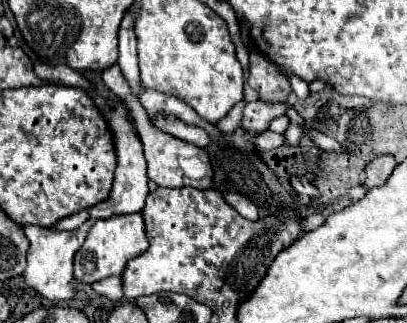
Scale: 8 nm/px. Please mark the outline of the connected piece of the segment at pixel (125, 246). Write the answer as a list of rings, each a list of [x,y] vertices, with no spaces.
[[[141,213],[97,219],[95,225],[89,229],[83,247],[75,253],[75,279],[83,283],[95,283],[109,275],[121,275],[127,261],[145,253],[147,247],[149,247],[149,241],[145,237]]]

